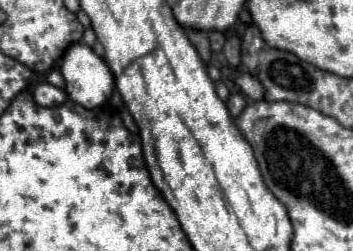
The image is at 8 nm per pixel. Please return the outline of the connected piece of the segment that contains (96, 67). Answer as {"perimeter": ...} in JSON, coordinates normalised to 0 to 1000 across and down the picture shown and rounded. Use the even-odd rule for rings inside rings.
{"perimeter":[[[210,171],[170,243],[170,291],[187,323],[187,378],[244,434],[289,426],[312,402],[323,299],[306,251],[244,171]]]}

